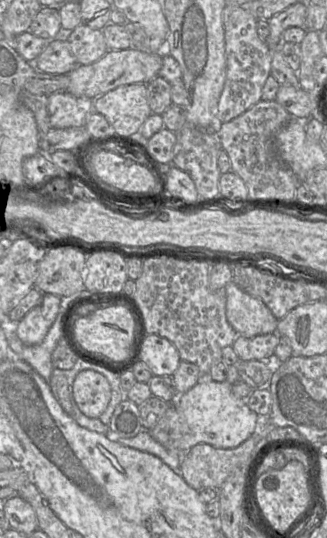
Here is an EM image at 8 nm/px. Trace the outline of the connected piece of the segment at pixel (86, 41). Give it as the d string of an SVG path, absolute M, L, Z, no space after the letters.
M84 23L64 34L78 65L94 63L108 51L103 31Z

